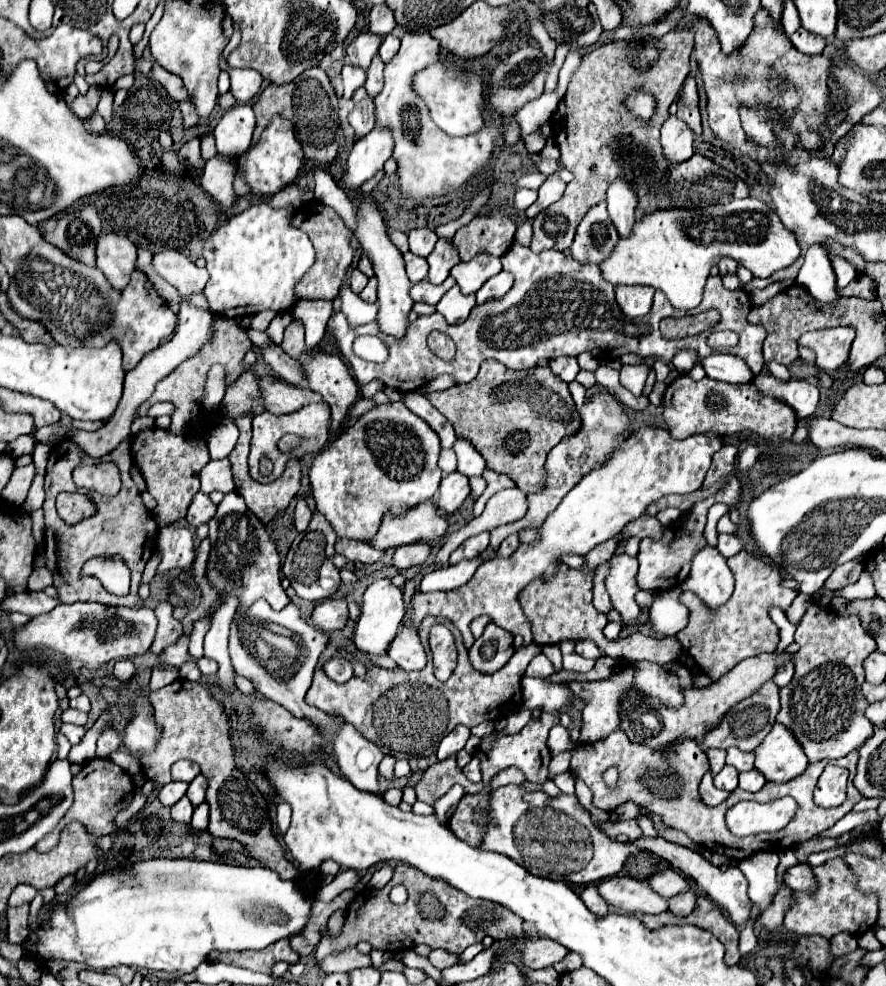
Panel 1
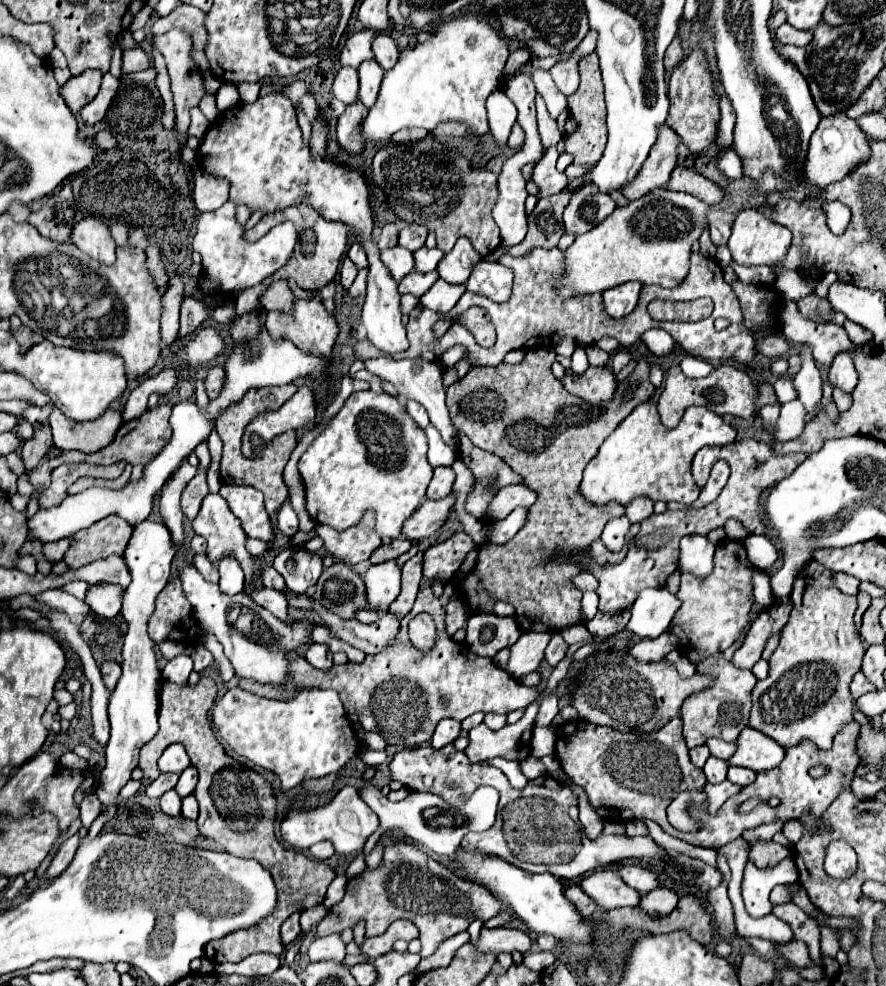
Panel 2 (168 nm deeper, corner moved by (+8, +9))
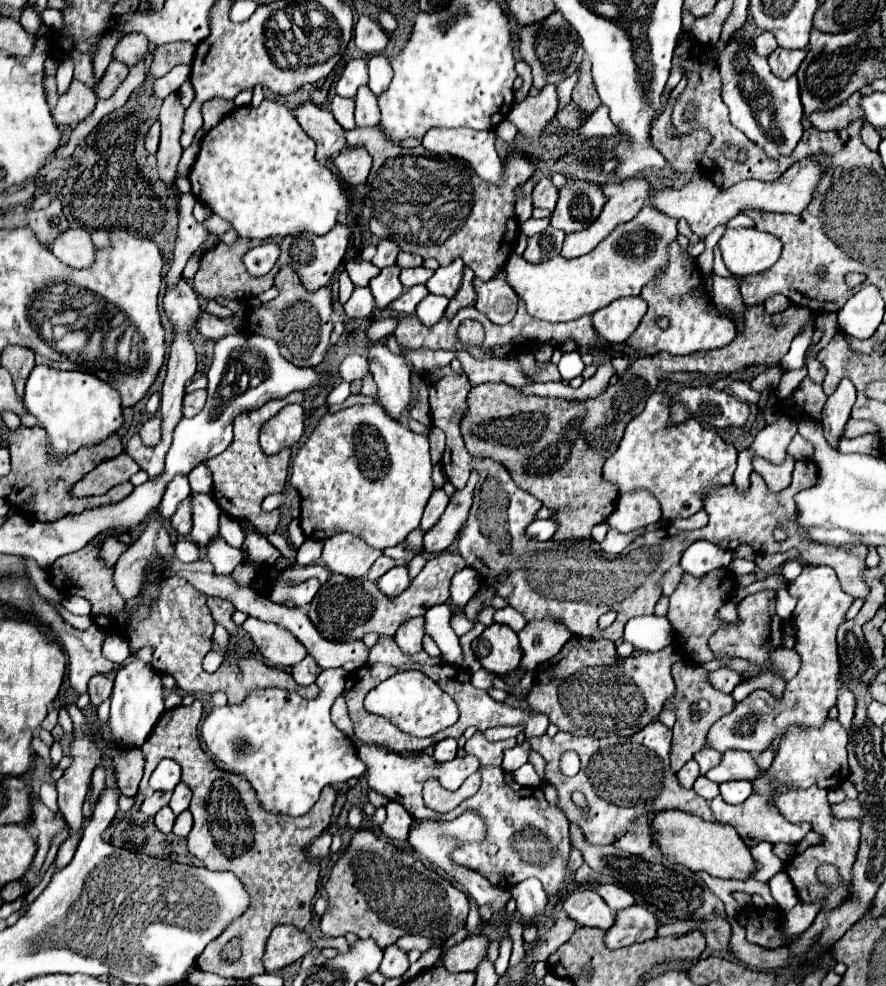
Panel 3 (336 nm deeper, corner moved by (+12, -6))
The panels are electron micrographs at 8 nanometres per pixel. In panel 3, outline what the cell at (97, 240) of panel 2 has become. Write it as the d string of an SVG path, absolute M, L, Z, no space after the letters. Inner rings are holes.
M67 229L53 243L51 253L73 269L85 269L95 259L95 245L85 229Z

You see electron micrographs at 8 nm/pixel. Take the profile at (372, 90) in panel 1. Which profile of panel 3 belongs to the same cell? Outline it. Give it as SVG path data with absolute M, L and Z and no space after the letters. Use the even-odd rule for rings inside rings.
M361 87L355 103L357 103L357 107L355 107L357 127L377 127L381 113L377 107L377 97L369 91L369 87Z

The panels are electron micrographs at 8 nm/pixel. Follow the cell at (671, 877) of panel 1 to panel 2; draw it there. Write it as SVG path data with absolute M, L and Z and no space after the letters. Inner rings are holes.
M623 866L617 872L625 884L629 884L631 888L637 888L641 894L651 892L653 888L659 886L659 878L651 868L643 868L643 866Z

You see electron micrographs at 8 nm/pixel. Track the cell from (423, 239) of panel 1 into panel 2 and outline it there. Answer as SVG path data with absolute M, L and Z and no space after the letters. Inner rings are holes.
M403 224L401 232L399 232L399 246L415 252L425 244L429 230L421 224Z

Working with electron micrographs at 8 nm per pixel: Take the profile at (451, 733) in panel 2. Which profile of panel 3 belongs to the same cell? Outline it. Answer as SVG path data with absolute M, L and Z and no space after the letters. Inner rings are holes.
M443 739L435 745L435 751L433 751L435 761L445 763L445 761L451 761L455 755L457 755L457 741L455 739Z

